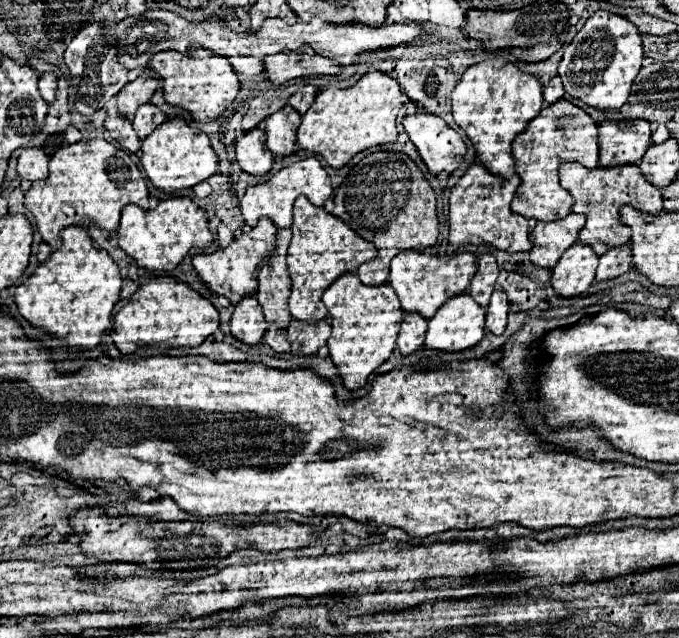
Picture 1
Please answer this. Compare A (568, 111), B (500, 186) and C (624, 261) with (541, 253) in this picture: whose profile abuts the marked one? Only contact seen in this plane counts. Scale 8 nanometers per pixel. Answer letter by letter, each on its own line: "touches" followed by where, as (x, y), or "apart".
A: touches (554, 220)
B: touches (529, 236)
C: apart

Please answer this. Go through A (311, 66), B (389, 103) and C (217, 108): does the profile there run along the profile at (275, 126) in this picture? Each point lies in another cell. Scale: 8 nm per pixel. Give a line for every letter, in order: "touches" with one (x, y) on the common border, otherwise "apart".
A: apart
B: touches (297, 131)
C: apart

